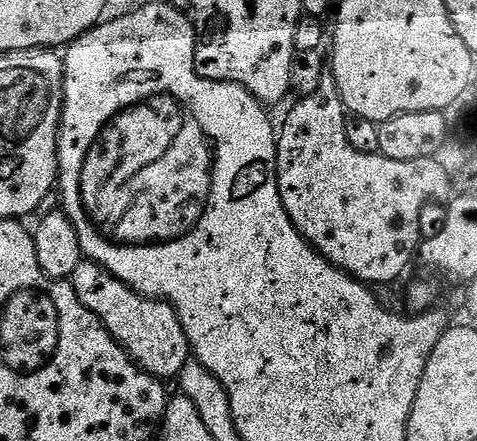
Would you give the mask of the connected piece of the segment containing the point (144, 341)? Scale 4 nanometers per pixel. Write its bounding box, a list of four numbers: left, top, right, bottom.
[72,260,191,380]

